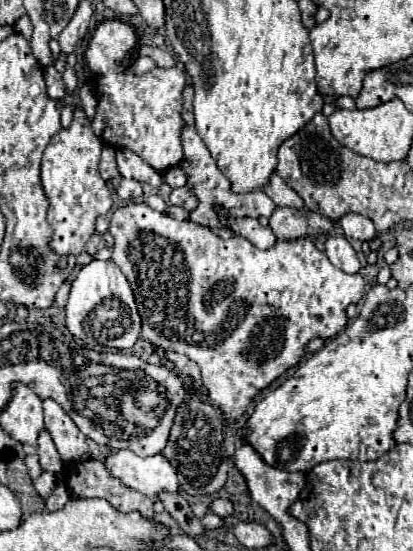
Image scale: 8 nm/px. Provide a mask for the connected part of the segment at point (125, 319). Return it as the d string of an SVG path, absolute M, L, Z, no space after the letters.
M93 260L91 264L83 266L73 280L67 300L67 328L89 348L109 346L127 350L133 348L133 344L139 340L141 318L135 306L133 290L123 272L111 260Z

